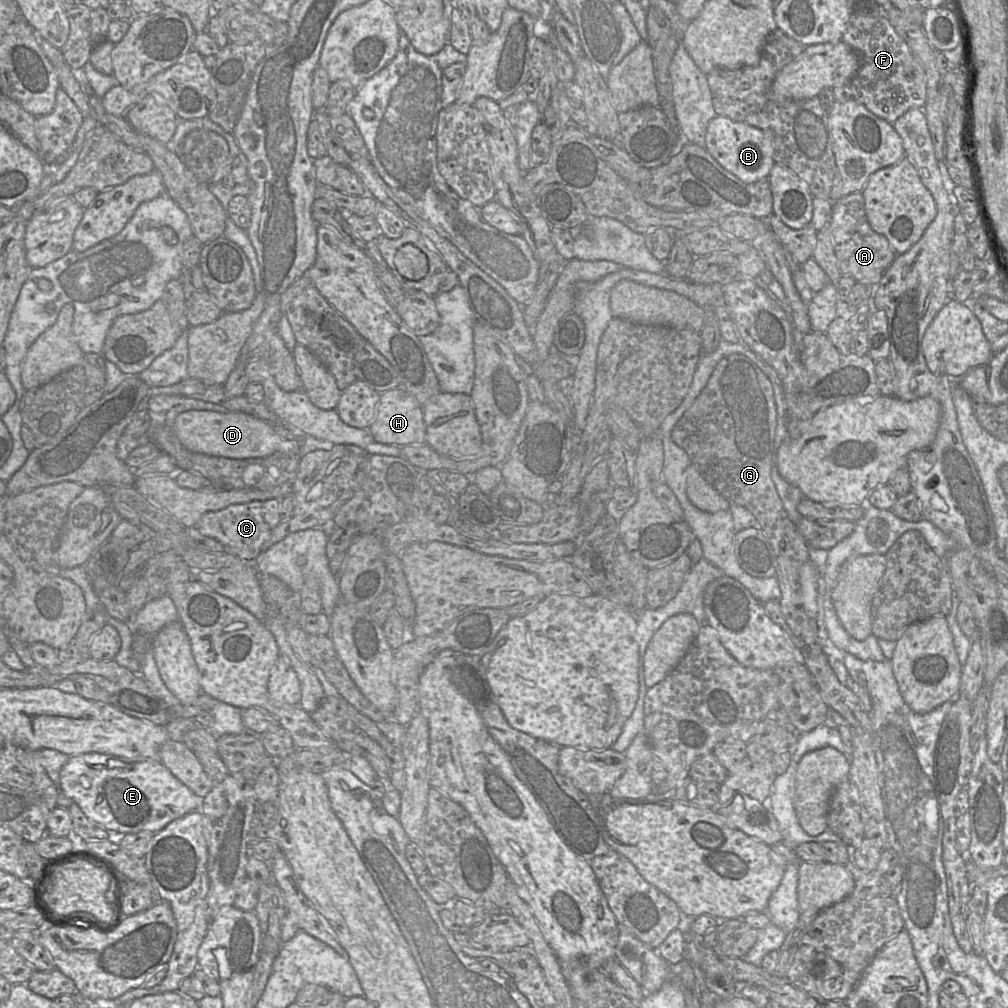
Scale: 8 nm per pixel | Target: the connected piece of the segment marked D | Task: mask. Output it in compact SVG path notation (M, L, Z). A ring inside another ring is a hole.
M185 411L176 417L174 430L181 444L189 451L209 456L249 459L267 457L276 452L298 454L297 439L287 439L272 424L242 412Z

